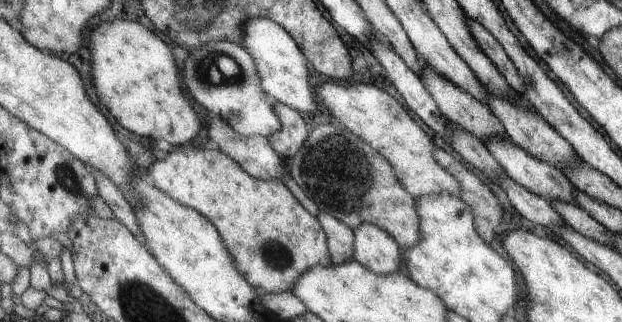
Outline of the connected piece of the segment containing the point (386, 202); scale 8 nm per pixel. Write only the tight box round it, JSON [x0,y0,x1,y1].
[288,118,421,247]

